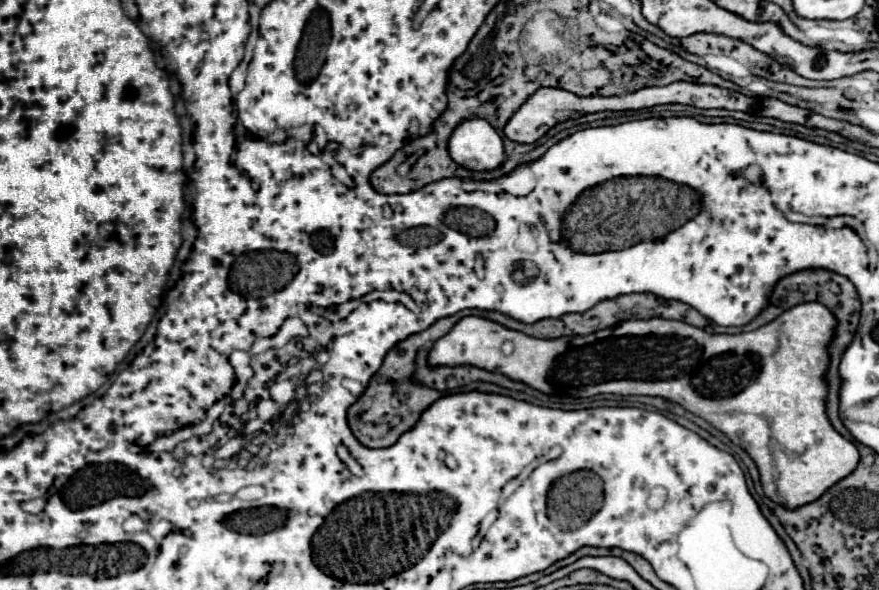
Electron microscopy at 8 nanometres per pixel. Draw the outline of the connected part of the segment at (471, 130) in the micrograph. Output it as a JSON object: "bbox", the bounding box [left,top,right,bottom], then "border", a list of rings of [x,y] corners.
{"bbox":[450,119,504,171],"border":[[[470,119],[450,135],[450,157],[470,171],[494,171],[504,163],[504,143],[490,123]]]}

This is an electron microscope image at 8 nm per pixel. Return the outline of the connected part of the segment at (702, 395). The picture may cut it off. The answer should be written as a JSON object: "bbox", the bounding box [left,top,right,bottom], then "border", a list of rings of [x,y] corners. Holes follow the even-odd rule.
{"bbox":[428,303,860,509],"border":[[[802,303],[798,307],[792,307],[790,311],[784,311],[778,319],[766,323],[764,327],[760,327],[756,331],[748,331],[748,333],[738,333],[738,335],[712,335],[712,333],[706,333],[704,329],[698,329],[698,327],[688,325],[684,321],[668,321],[668,319],[662,319],[662,317],[652,317],[648,321],[624,321],[624,323],[620,323],[616,327],[608,327],[608,329],[602,329],[602,331],[596,331],[596,333],[590,333],[590,335],[584,335],[584,337],[536,339],[536,337],[530,337],[526,333],[502,327],[496,321],[470,315],[470,317],[460,319],[452,327],[452,331],[448,335],[444,335],[442,339],[438,339],[434,343],[428,361],[434,367],[436,365],[476,365],[476,367],[482,367],[482,369],[488,369],[488,371],[500,371],[500,373],[508,375],[510,379],[524,381],[526,385],[530,385],[530,387],[534,387],[534,389],[538,389],[542,393],[558,393],[560,391],[560,393],[566,393],[566,395],[572,395],[572,397],[592,397],[592,395],[600,395],[600,393],[616,393],[616,395],[658,395],[658,397],[670,399],[670,401],[682,405],[684,409],[688,409],[690,413],[706,419],[716,429],[720,429],[726,437],[730,437],[732,443],[736,443],[744,451],[748,451],[748,455],[756,461],[756,465],[760,469],[760,481],[762,481],[766,497],[770,497],[774,503],[780,503],[786,509],[798,509],[798,507],[802,507],[806,503],[816,501],[834,483],[838,483],[844,477],[848,477],[858,467],[858,461],[860,461],[860,453],[854,447],[854,443],[844,439],[832,427],[832,423],[830,423],[830,419],[826,415],[826,399],[828,399],[828,389],[830,389],[828,381],[826,381],[826,371],[828,371],[828,365],[830,365],[828,345],[832,343],[832,339],[836,335],[836,327],[838,327],[838,319],[822,303]],[[504,341],[512,341],[514,343],[514,353],[512,355],[504,355],[502,353],[502,343]]]}

